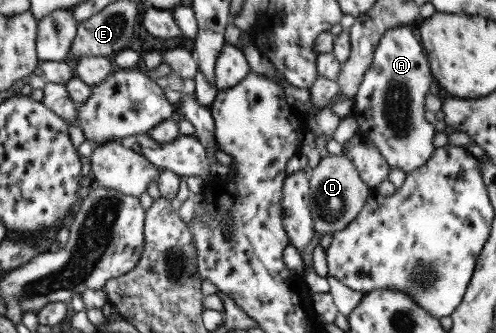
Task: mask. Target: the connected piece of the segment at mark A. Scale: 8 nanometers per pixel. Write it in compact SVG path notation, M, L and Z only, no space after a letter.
M398 26L380 37L371 64L363 72L353 96L351 116L357 122L356 134L362 142L376 147L389 167L398 168L404 174L420 168L435 149L432 137L436 131L423 105L430 82L432 76L421 43L408 26Z

